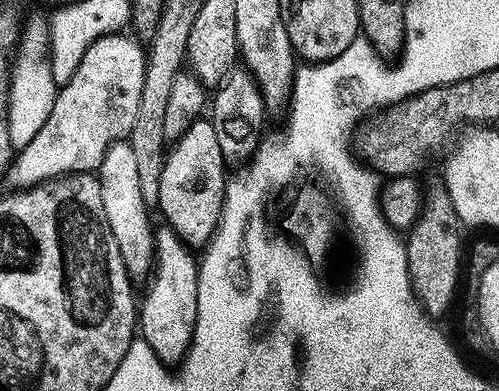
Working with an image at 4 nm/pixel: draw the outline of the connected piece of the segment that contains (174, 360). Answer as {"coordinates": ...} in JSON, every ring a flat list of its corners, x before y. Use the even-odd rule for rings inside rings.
{"coordinates":[[162,225,162,228,157,228,156,234,154,236,154,266,152,268,152,274,149,276,148,282,150,282,150,288,146,291,146,296,141,296,140,299,140,310,136,315,136,327,140,332,140,337,143,339,147,345,152,349,152,353,156,353,156,357,161,363,167,365,178,365,181,364,182,360,186,358,186,355,190,351,190,342,194,340,194,330,196,329,196,313,198,312,198,265,199,260,194,259,195,252,191,248,187,247,183,243,181,237,178,236,169,226]]}

